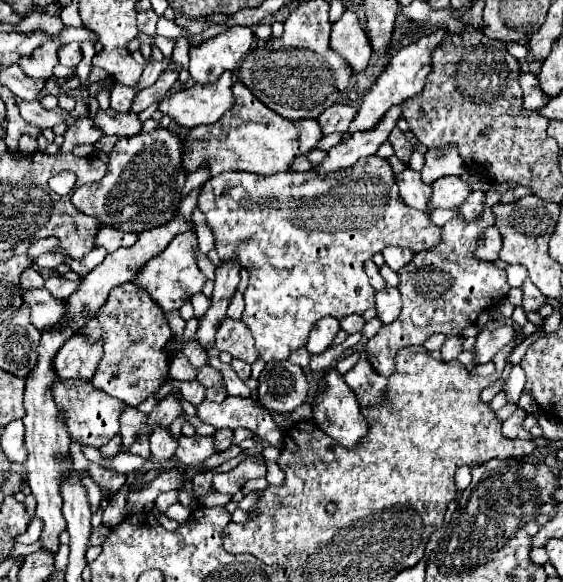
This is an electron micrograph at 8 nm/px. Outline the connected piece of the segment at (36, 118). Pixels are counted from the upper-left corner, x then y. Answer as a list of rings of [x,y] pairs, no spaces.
[[[17,99],[17,105],[19,105],[19,109],[21,109],[21,117],[23,117],[27,123],[37,125],[41,131],[47,129],[47,127],[55,127],[55,125],[59,123],[59,117],[55,115],[55,109],[53,109],[53,111],[43,109],[37,99],[33,99],[33,101]]]

